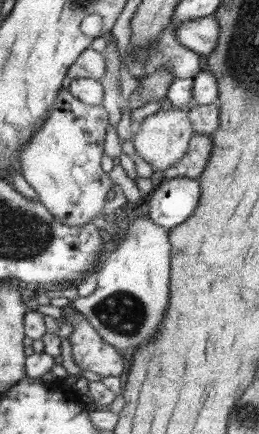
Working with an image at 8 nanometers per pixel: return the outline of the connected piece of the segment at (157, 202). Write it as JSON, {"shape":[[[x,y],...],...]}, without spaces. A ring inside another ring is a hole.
{"shape":[[[189,177],[164,179],[148,198],[148,214],[167,230],[185,224],[197,211],[201,199],[201,182]]]}

